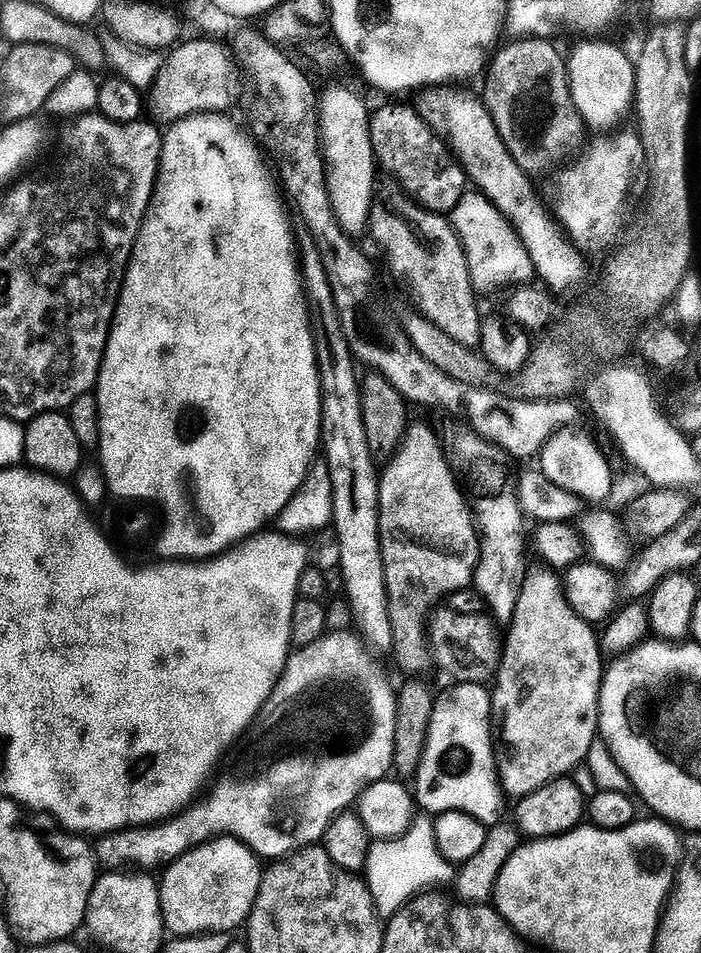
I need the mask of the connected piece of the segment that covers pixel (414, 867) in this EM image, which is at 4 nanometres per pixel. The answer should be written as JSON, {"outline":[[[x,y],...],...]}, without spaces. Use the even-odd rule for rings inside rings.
{"outline":[[[414,828],[409,831],[409,839],[412,838],[413,844],[409,846],[409,853],[406,852],[405,837],[397,838],[397,840],[387,841],[375,841],[369,845],[369,850],[366,853],[366,861],[364,867],[364,881],[368,887],[368,893],[371,894],[373,899],[378,900],[378,903],[373,905],[373,911],[378,916],[382,916],[383,913],[393,911],[397,902],[395,898],[390,894],[384,894],[390,889],[397,890],[396,894],[401,900],[411,899],[416,893],[421,891],[421,888],[427,887],[428,882],[434,880],[438,876],[438,862],[440,863],[439,857],[426,850],[420,850],[417,852],[417,846],[421,844],[422,840],[427,839],[428,832],[424,829]],[[420,886],[422,886],[420,888]],[[381,896],[381,898],[379,898]]]}

